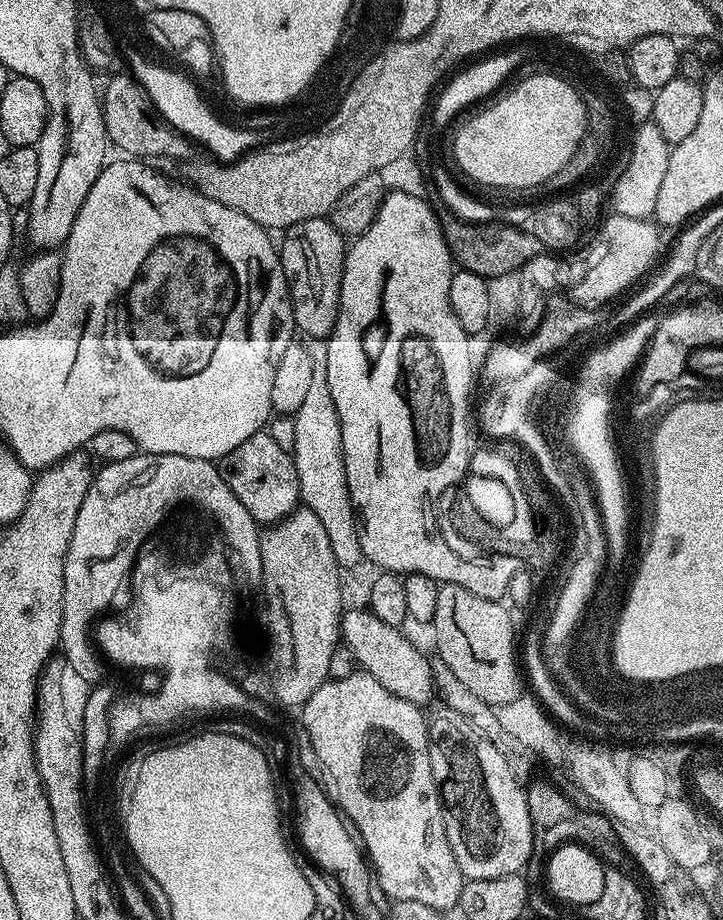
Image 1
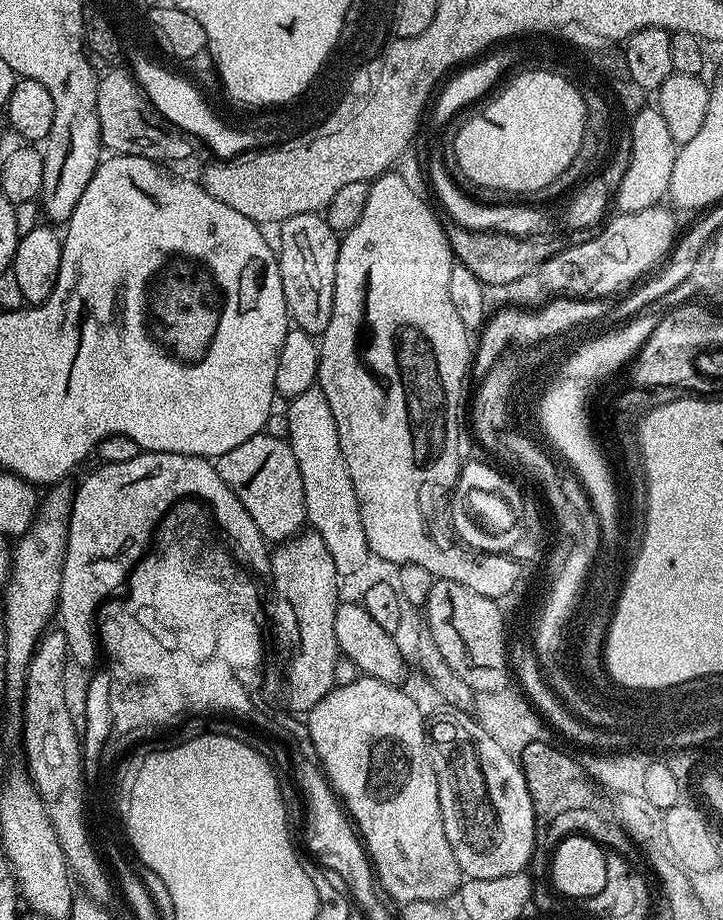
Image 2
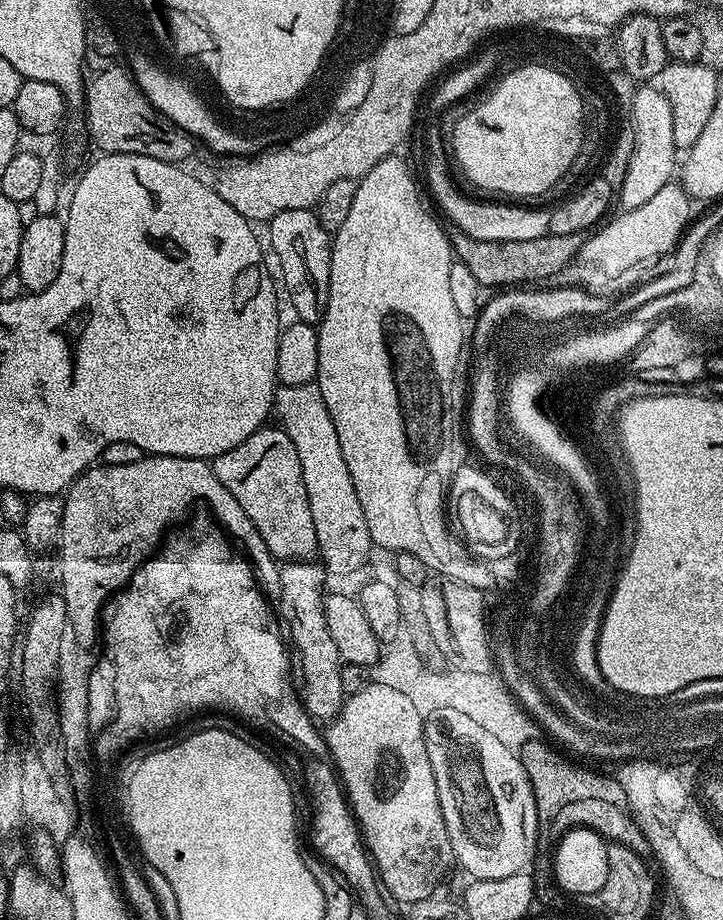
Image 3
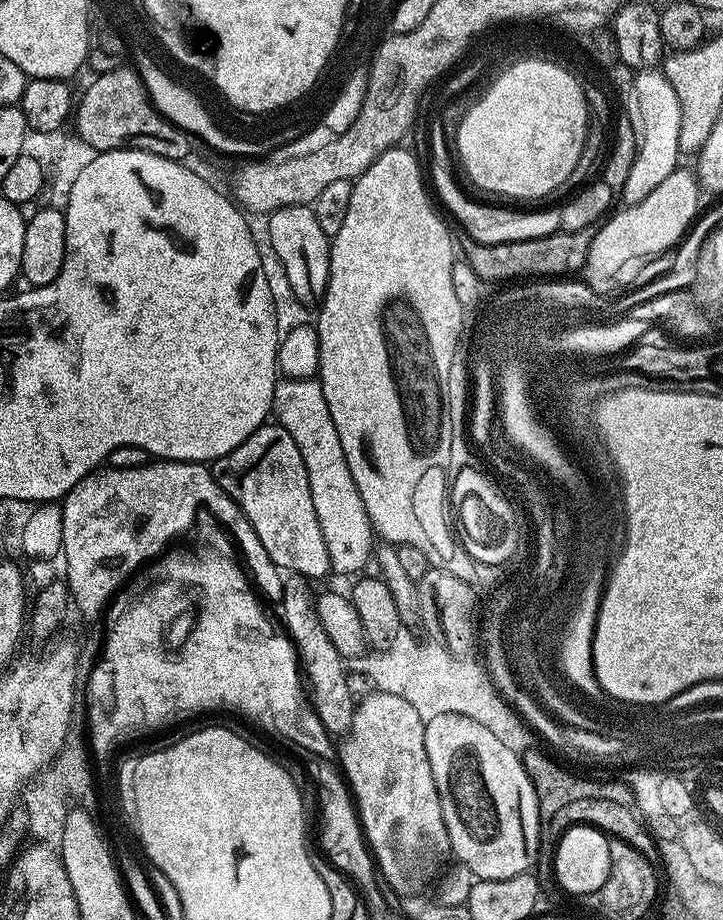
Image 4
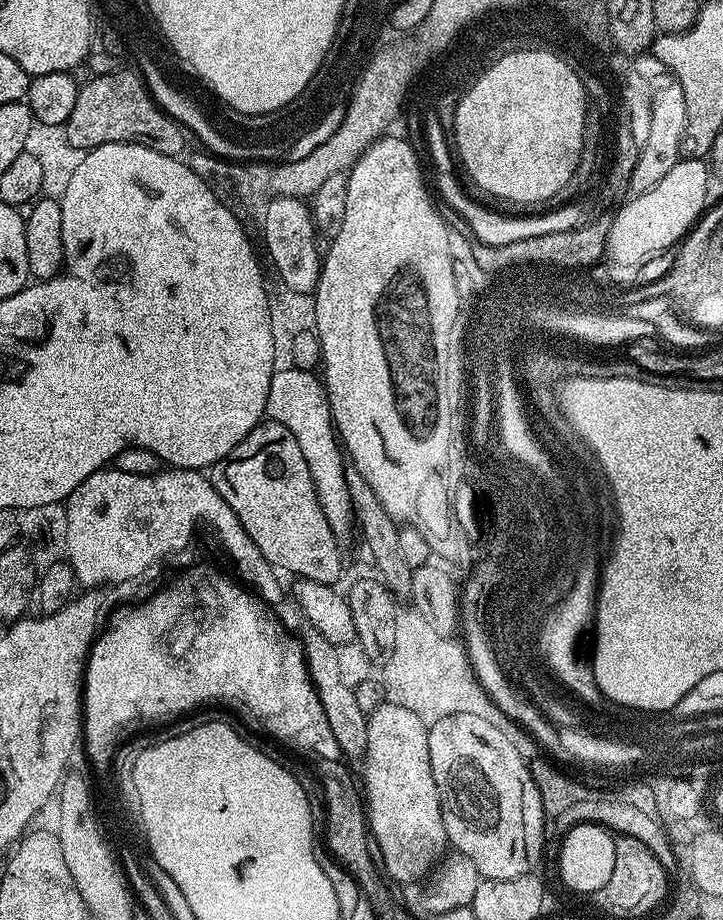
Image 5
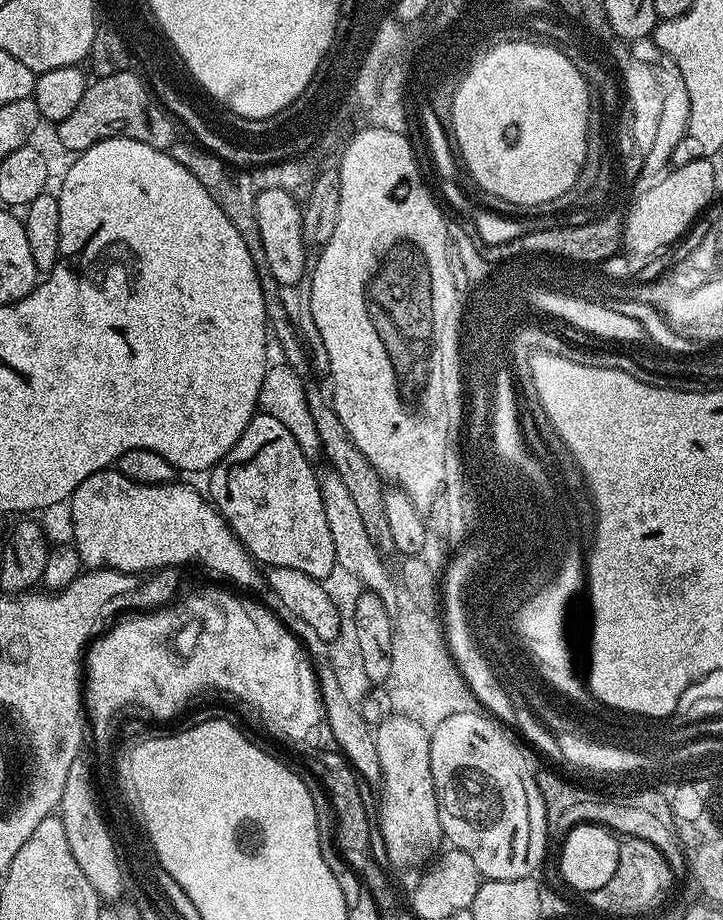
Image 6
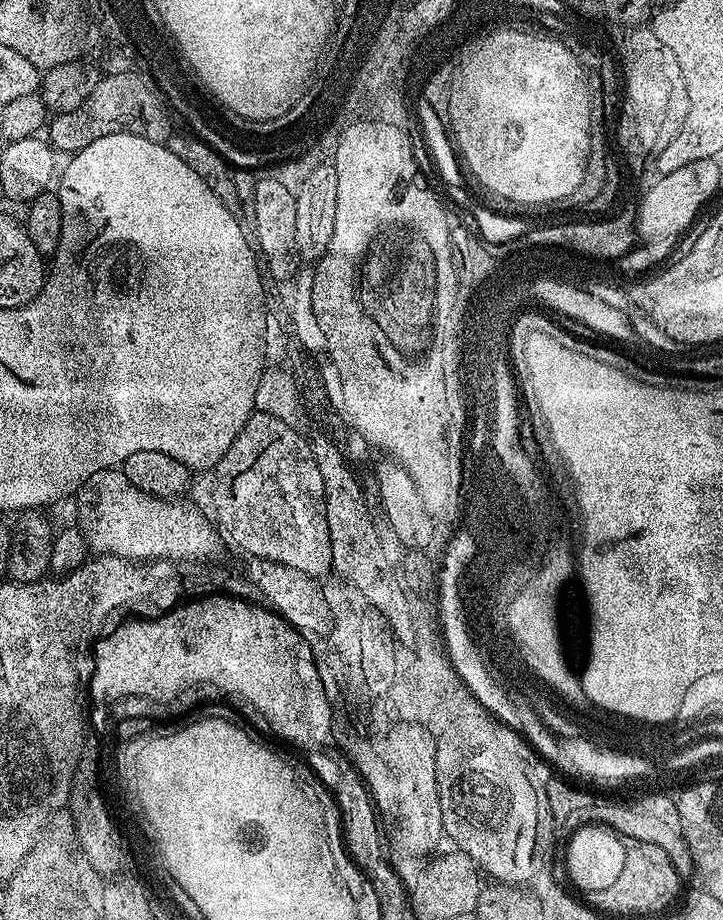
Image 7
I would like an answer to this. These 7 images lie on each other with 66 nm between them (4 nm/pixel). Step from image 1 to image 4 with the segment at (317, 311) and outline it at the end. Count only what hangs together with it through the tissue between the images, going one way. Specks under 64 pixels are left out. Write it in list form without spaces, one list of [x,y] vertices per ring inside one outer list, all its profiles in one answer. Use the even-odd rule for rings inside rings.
[[[307,204],[280,208],[268,220],[268,240],[278,263],[284,267],[288,288],[304,304],[315,305],[328,285],[328,253],[330,237],[318,226],[315,211]]]

